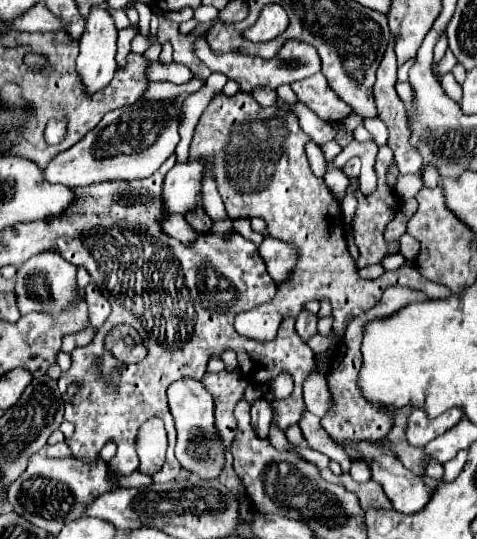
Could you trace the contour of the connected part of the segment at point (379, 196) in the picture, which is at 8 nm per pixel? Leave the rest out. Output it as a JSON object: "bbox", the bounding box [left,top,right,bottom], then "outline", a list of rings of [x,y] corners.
{"bbox":[353,147,399,267],"outline":[[[381,147],[379,153],[377,153],[377,163],[375,163],[375,173],[377,173],[377,189],[375,193],[371,195],[363,195],[361,189],[355,191],[355,197],[357,197],[357,209],[355,209],[355,215],[353,215],[353,239],[355,239],[355,245],[359,249],[359,257],[355,261],[357,267],[365,267],[365,265],[373,265],[373,263],[379,263],[387,253],[397,253],[399,251],[399,243],[385,243],[383,239],[383,231],[387,227],[387,223],[395,217],[397,209],[399,209],[399,199],[397,195],[393,193],[393,189],[387,187],[385,183],[385,173],[387,173],[387,167],[391,165],[393,161],[393,151],[389,147]]]}

